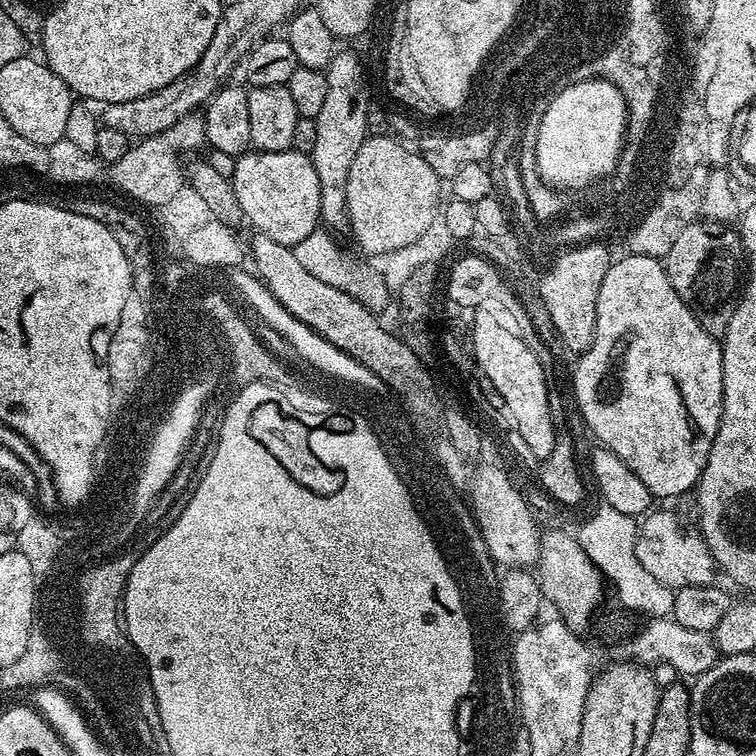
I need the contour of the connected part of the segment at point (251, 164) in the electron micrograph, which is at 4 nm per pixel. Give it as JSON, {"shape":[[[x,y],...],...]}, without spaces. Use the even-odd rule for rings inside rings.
{"shape":[[[249,150],[249,151],[245,152],[243,156],[239,157],[239,159],[237,159],[236,169],[234,170],[234,174],[231,178],[231,181],[232,181],[234,194],[237,195],[238,202],[241,204],[241,210],[244,211],[244,220],[247,221],[248,224],[249,224],[249,222],[252,223],[253,225],[251,227],[253,229],[255,229],[255,231],[265,232],[265,234],[267,236],[269,236],[270,238],[274,238],[274,242],[282,242],[283,244],[286,244],[289,246],[294,246],[298,242],[302,242],[302,238],[306,238],[306,234],[310,234],[320,224],[320,195],[318,194],[318,174],[314,174],[314,166],[312,165],[311,155],[304,155],[302,153],[298,153],[293,150],[289,150],[287,152],[258,152],[255,150]]]}

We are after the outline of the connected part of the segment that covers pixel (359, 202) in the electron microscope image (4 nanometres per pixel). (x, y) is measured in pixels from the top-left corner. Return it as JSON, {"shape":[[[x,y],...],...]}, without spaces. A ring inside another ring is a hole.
{"shape":[[[369,135],[362,142],[354,162],[350,162],[350,182],[346,182],[346,206],[350,233],[360,243],[364,252],[380,256],[383,252],[396,252],[407,244],[412,244],[428,228],[432,215],[437,215],[442,180],[423,160],[419,151],[410,149],[399,139],[391,136]]]}

